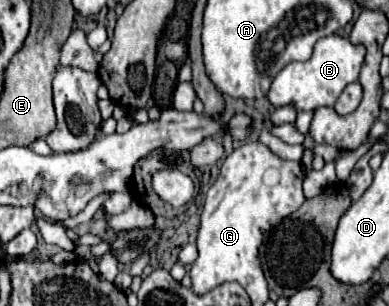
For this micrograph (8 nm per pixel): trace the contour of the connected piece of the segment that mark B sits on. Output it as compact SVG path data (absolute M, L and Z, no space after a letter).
M328 35L322 37L316 47L314 55L308 61L292 61L288 63L272 81L268 91L268 99L274 107L282 107L294 103L298 111L314 111L318 107L332 107L338 95L344 91L348 83L358 81L360 65L364 61L366 49L362 45L352 45L346 37Z

